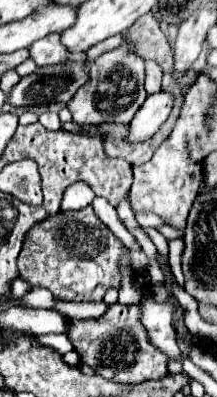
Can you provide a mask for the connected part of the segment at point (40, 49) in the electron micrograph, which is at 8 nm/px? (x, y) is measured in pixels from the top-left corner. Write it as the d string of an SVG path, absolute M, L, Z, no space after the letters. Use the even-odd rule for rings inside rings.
M57 33L47 35L29 47L29 57L37 63L37 67L53 67L69 61L67 47L61 45L61 37Z

